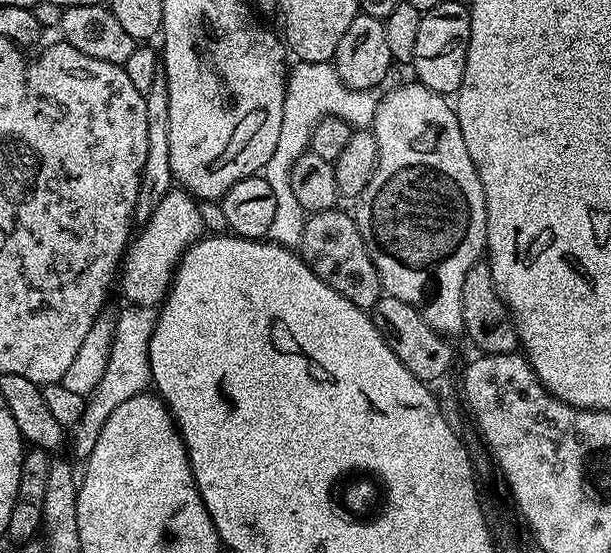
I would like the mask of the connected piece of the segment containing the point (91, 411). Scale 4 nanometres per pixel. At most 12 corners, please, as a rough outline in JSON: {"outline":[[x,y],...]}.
{"outline":[[157,310],[115,314],[110,359],[74,426],[87,459],[110,411],[149,388]]}

